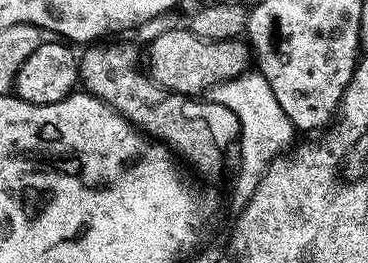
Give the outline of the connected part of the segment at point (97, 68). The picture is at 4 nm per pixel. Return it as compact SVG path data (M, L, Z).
M105 40L80 51L80 85L84 93L103 100L138 130L172 148L197 170L213 178L225 166L225 153L238 141L240 122L230 108L201 96L164 90L143 69L143 54L125 40Z

